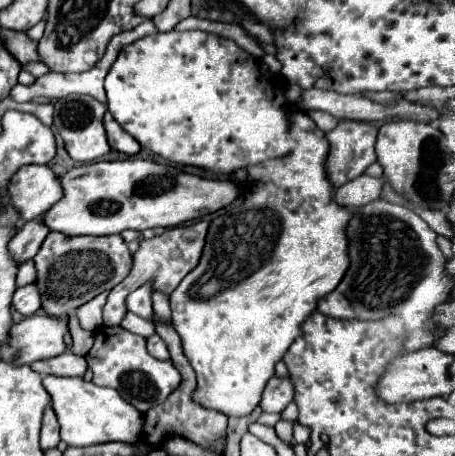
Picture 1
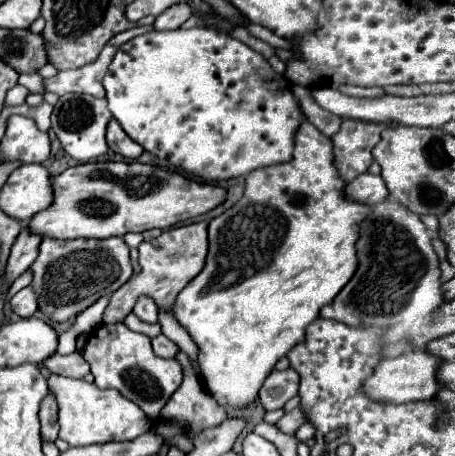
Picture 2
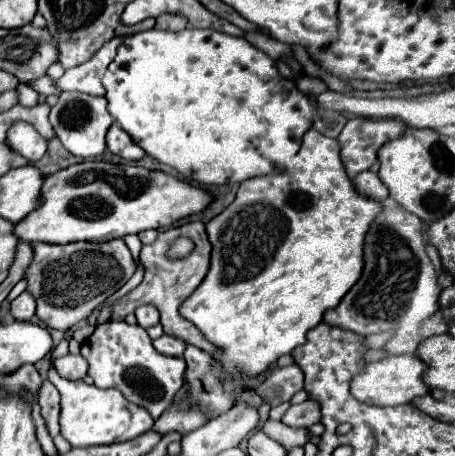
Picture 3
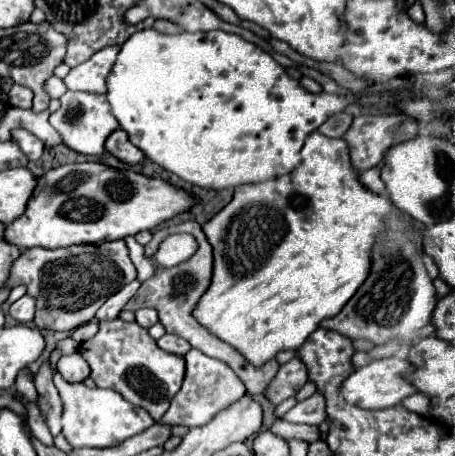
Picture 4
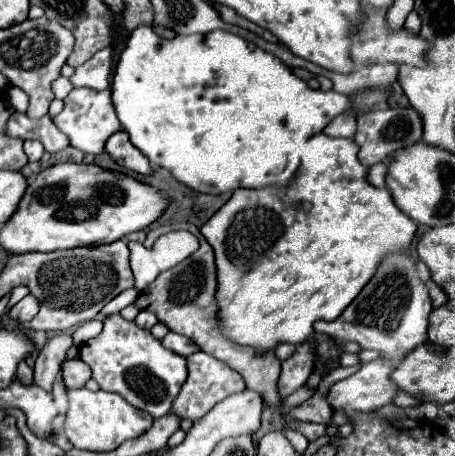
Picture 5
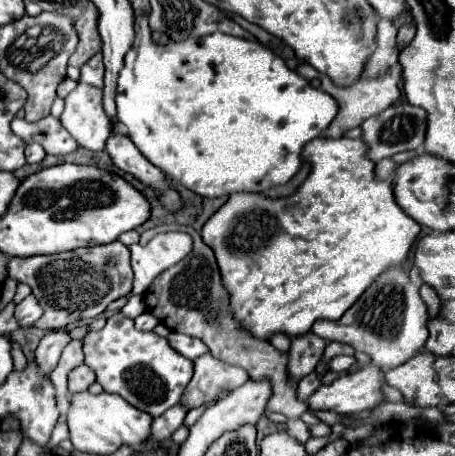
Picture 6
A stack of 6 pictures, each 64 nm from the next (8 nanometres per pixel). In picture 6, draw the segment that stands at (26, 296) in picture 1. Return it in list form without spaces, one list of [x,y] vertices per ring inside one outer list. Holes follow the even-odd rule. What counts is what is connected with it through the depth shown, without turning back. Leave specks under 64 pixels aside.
[[[28,296],[26,300],[22,300],[22,302],[16,304],[14,318],[20,324],[20,328],[32,328],[40,320],[42,314],[44,314],[44,310],[36,302],[36,298],[34,296]]]

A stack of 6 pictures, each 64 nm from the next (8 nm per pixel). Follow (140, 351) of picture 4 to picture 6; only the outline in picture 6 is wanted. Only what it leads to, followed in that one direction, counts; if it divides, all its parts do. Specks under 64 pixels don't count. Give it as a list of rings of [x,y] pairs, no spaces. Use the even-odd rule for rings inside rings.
[[[122,312],[112,314],[102,330],[86,334],[82,348],[86,356],[84,362],[94,370],[104,392],[122,396],[128,404],[154,418],[180,402],[182,392],[192,378],[192,362],[188,358],[176,352],[168,340],[156,332],[136,330],[134,320],[126,318]]]

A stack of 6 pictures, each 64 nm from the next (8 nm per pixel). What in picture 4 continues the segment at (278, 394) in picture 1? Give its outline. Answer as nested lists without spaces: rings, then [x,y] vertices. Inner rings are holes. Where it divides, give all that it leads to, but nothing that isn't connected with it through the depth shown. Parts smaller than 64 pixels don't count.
[[[300,356],[292,358],[290,362],[282,364],[276,378],[272,380],[272,384],[268,386],[266,390],[266,398],[272,402],[272,404],[280,404],[282,400],[294,396],[308,380],[308,370],[306,370],[306,364],[300,360]]]

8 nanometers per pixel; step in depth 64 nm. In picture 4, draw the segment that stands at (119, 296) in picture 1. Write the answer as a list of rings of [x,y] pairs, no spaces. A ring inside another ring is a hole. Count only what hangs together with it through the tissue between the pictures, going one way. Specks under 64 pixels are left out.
[[[190,220],[190,222],[174,224],[172,228],[154,230],[154,232],[152,232],[152,240],[146,244],[146,256],[150,256],[150,254],[154,254],[154,252],[158,250],[158,244],[160,244],[160,240],[162,240],[162,232],[190,232],[190,234],[198,240],[198,252],[196,252],[188,262],[178,264],[178,266],[174,266],[174,268],[162,268],[162,270],[158,270],[150,280],[142,282],[140,290],[136,292],[136,296],[126,304],[126,310],[134,310],[134,312],[136,312],[136,310],[140,310],[140,308],[154,308],[154,310],[158,312],[158,318],[160,318],[160,322],[164,324],[164,328],[166,328],[168,334],[182,336],[182,338],[186,338],[186,340],[192,344],[192,348],[198,348],[200,352],[204,352],[204,354],[208,354],[208,356],[212,356],[212,358],[218,358],[218,360],[226,362],[226,364],[236,372],[236,376],[244,382],[244,386],[246,386],[246,390],[248,390],[250,394],[264,394],[266,388],[268,388],[268,384],[270,384],[272,378],[276,376],[280,364],[278,364],[274,358],[268,360],[264,366],[254,366],[254,364],[250,364],[236,348],[232,348],[232,346],[228,346],[226,342],[222,342],[220,338],[216,338],[208,328],[204,328],[204,326],[192,316],[194,308],[198,306],[200,298],[206,294],[206,290],[208,290],[208,286],[210,286],[210,282],[212,282],[212,246],[210,246],[210,242],[208,242],[206,236],[204,236],[202,226],[200,226],[198,222],[192,222],[192,220]]]

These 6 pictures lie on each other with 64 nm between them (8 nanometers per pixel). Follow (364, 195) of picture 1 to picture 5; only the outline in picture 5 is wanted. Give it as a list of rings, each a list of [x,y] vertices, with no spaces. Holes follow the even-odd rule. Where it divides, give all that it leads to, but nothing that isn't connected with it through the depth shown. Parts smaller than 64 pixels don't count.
[[[378,162],[370,168],[368,182],[376,184],[376,186],[386,186],[386,174],[388,174],[388,166],[384,162]]]

